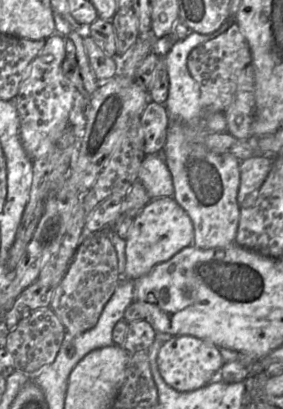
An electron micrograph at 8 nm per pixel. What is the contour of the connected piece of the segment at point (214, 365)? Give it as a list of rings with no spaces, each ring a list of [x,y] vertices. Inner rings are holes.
[[[189,335],[173,336],[162,345],[157,356],[161,377],[167,385],[179,392],[190,392],[204,387],[219,376],[223,364],[218,347]]]

